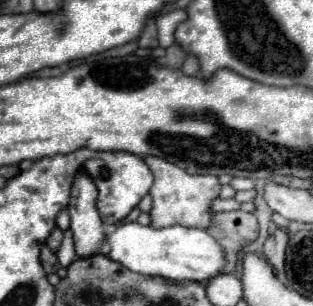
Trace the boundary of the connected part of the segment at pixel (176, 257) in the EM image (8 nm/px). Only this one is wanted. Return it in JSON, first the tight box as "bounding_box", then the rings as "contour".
{"bounding_box":[104,221,226,283],"contour":[[[136,221],[116,225],[114,233],[108,235],[106,239],[104,253],[134,273],[158,275],[172,281],[202,283],[210,277],[220,275],[226,265],[224,249],[218,245],[218,241],[212,235],[208,235],[208,231],[182,227],[182,225],[172,225],[164,229],[154,229],[150,225],[142,227]]]}

